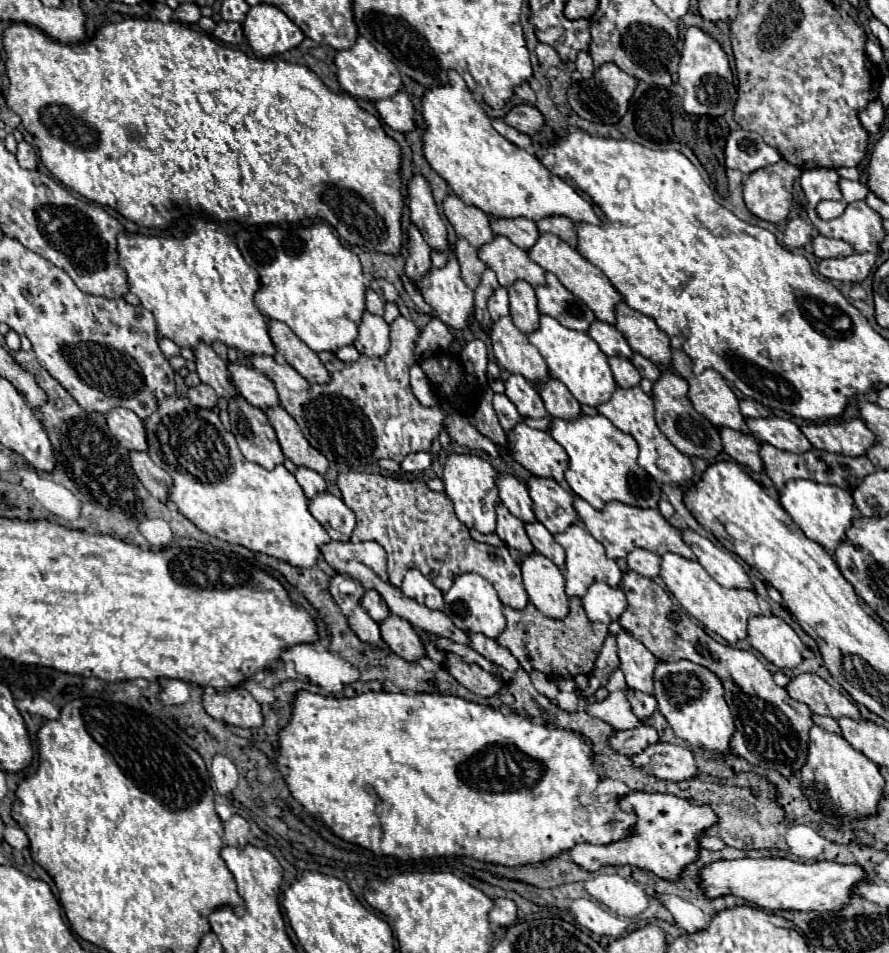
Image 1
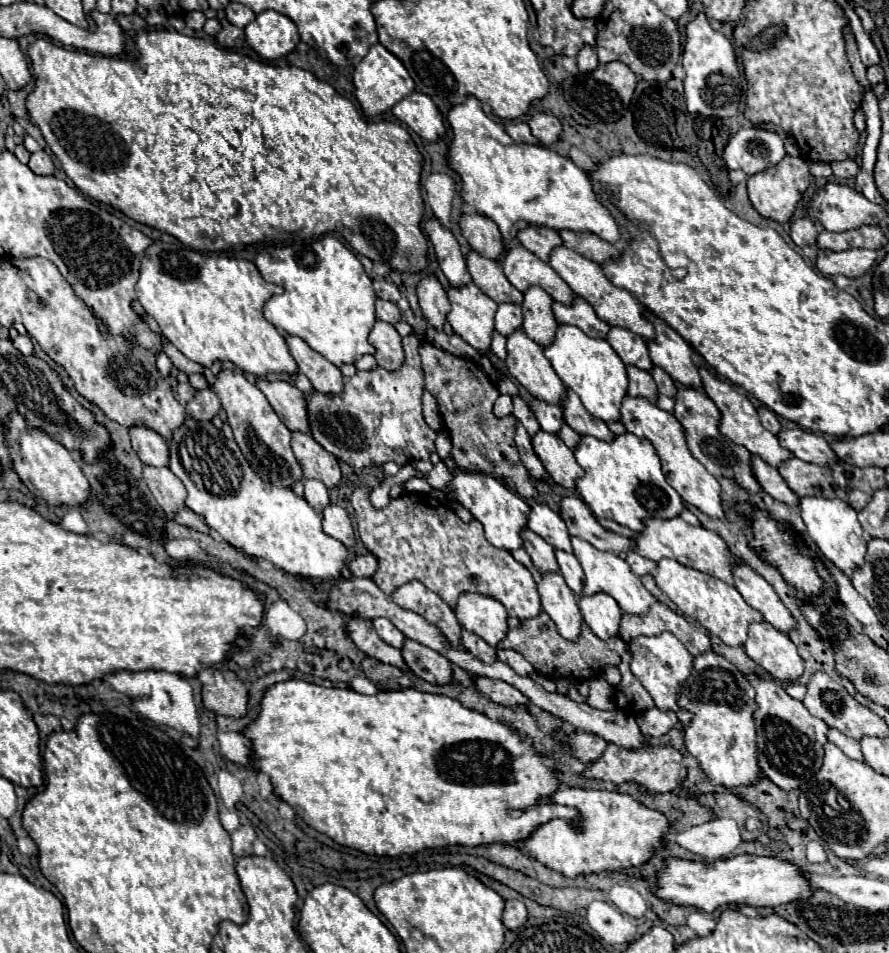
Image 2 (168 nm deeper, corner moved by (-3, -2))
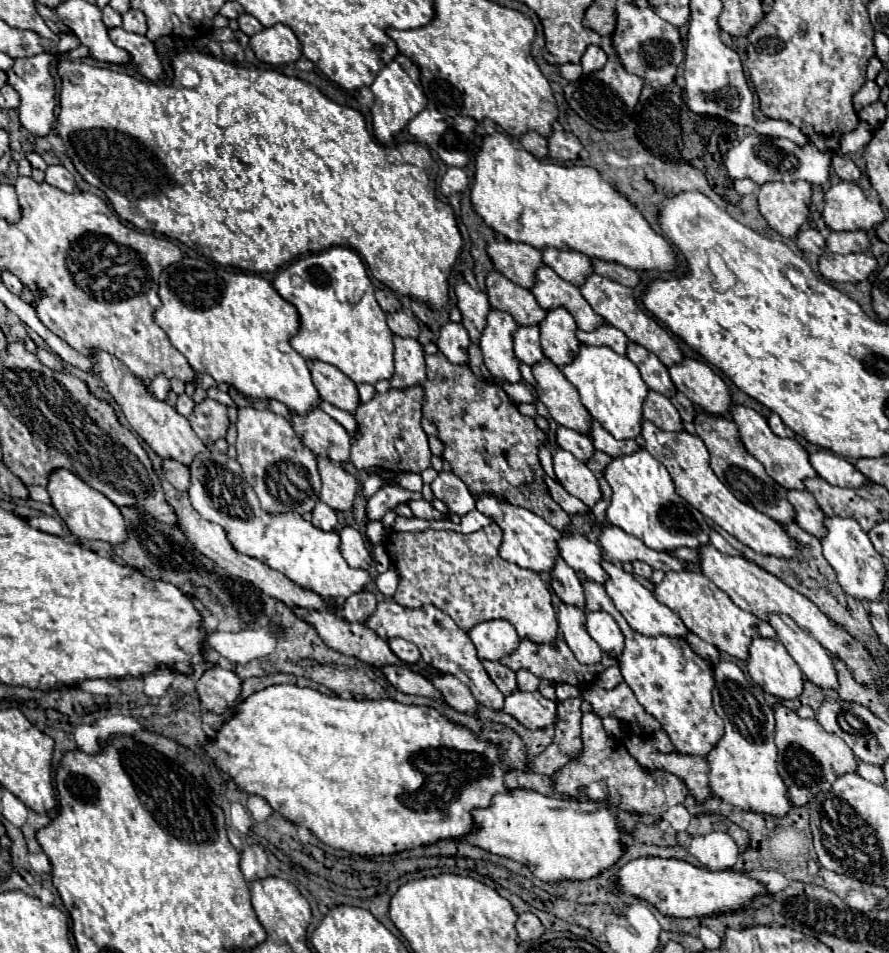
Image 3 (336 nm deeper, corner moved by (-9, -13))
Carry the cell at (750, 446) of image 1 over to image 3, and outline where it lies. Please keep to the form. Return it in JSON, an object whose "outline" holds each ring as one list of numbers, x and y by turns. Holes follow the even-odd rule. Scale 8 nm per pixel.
{"outline":[[788,489,786,495,788,495,790,505,794,507,794,521,804,531,808,531,820,539,826,533,826,529,822,527,824,513,814,503,814,497,808,491,796,491,796,489]]}

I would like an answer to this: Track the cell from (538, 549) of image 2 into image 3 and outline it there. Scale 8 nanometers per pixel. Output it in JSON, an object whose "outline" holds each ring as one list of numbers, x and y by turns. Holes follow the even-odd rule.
{"outline":[[556,557,550,575,552,575,550,585,552,585,554,593,556,593,564,603,570,603,570,605,576,605,576,607,582,607,582,609,584,609,582,585,578,583,578,577,576,577,574,569,568,567,562,557]]}

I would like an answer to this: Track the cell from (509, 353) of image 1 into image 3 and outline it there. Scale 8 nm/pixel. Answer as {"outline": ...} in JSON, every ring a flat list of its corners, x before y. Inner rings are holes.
{"outline":[[540,361,532,365,536,379,538,399,548,407,550,417,568,429,586,433,586,423,590,423,590,413,580,403,578,389,568,383,560,369,552,361]]}

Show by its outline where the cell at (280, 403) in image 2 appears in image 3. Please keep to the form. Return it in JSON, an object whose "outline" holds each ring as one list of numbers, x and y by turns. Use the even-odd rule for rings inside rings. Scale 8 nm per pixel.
{"outline":[[312,407,308,413,292,413,292,429,298,439,314,453,324,455,334,463,346,463,350,457,350,435,346,429,326,415,320,407]]}

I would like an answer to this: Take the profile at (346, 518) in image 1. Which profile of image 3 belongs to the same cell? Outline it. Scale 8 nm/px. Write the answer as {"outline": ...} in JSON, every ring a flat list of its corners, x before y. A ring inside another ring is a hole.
{"outline":[[344,527,342,531,338,531,338,535,340,535,340,553,348,561,348,565,368,569,368,565,372,563,372,555,364,545,362,535,354,527]]}

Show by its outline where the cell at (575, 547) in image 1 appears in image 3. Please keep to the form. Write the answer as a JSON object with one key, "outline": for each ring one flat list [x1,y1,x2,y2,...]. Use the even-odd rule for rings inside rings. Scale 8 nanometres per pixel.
{"outline":[[602,563,602,569,608,573,608,579,604,583,604,591,608,593,608,597,612,599,614,607,622,613,622,617,630,623,630,627,642,635,648,635,648,637,656,637,656,635,670,635,670,637,684,637,688,633,686,625,680,621,680,617,670,611,666,605,658,603,654,599,654,595,644,587,640,585,632,573,626,573,622,567,618,565,612,565,612,563]]}

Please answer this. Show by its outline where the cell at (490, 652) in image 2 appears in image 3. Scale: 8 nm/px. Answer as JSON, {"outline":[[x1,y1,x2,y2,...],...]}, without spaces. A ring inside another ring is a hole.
{"outline":[[482,659,482,665,488,671,490,679,496,683,496,687,504,695,510,695,512,691,516,691,516,675,514,675,512,669,502,665,500,661,488,661,488,659]]}

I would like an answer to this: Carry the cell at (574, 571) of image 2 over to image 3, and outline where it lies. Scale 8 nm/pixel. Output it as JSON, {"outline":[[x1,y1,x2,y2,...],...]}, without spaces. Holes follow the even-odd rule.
{"outline":[[582,581,582,587,586,595,586,611,610,613,626,637,626,649,618,659,620,671,628,687,638,697,640,705,660,721,662,729,668,733,678,753,704,757,710,751,710,747,714,747,714,743,718,743,718,739,722,737,722,719,712,709,712,687,714,687,712,663,696,655,686,643,686,639,668,635,658,637,640,635,616,611,602,585]]}

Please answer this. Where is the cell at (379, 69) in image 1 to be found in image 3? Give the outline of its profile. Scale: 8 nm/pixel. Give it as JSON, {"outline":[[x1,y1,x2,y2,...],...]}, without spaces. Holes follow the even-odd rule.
{"outline":[[398,54,374,79,370,91,374,93,374,105,370,109,372,113,372,125,374,135,380,143,392,141,414,115,418,115,426,107,426,99,420,84,420,72,408,57]]}

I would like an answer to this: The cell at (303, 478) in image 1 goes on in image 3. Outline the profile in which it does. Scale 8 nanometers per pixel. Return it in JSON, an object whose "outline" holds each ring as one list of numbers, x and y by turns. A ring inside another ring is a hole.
{"outline":[[318,501,312,511,312,523,322,531,332,531,336,527,336,511,330,505]]}

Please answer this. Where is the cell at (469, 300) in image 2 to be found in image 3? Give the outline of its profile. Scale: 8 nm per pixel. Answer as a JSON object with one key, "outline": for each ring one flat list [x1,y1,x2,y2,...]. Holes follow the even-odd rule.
{"outline":[[490,309,486,329,482,331,480,337,484,365,488,367,494,379,510,381,510,383,522,379,518,369,518,359,512,351,512,339,510,339,510,331,514,331,514,327,518,325,514,323,514,319,510,319,510,315,498,309]]}

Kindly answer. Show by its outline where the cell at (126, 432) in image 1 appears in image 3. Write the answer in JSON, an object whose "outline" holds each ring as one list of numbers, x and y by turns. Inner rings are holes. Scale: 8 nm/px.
{"outline":[[164,459,162,461,162,471,164,471,164,477,180,491,186,491,188,485,190,485,190,473,188,473,188,467,174,461,174,459]]}

